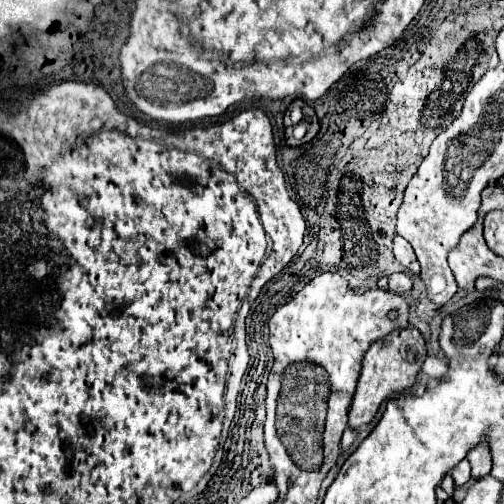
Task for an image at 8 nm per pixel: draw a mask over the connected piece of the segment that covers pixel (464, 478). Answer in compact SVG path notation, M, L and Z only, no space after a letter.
M463 459L459 465L455 465L455 469L451 471L453 479L455 479L455 485L465 485L469 479L471 479L471 467L469 467L469 461Z

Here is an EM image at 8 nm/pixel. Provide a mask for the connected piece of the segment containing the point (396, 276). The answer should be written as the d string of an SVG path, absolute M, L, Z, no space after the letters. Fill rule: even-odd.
M393 273L393 275L389 275L389 291L391 293L405 293L405 291L409 291L413 287L413 281L411 281L411 277L407 275L407 273Z

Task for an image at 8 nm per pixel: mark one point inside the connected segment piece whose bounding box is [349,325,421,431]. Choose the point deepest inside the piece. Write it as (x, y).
(385, 372)

